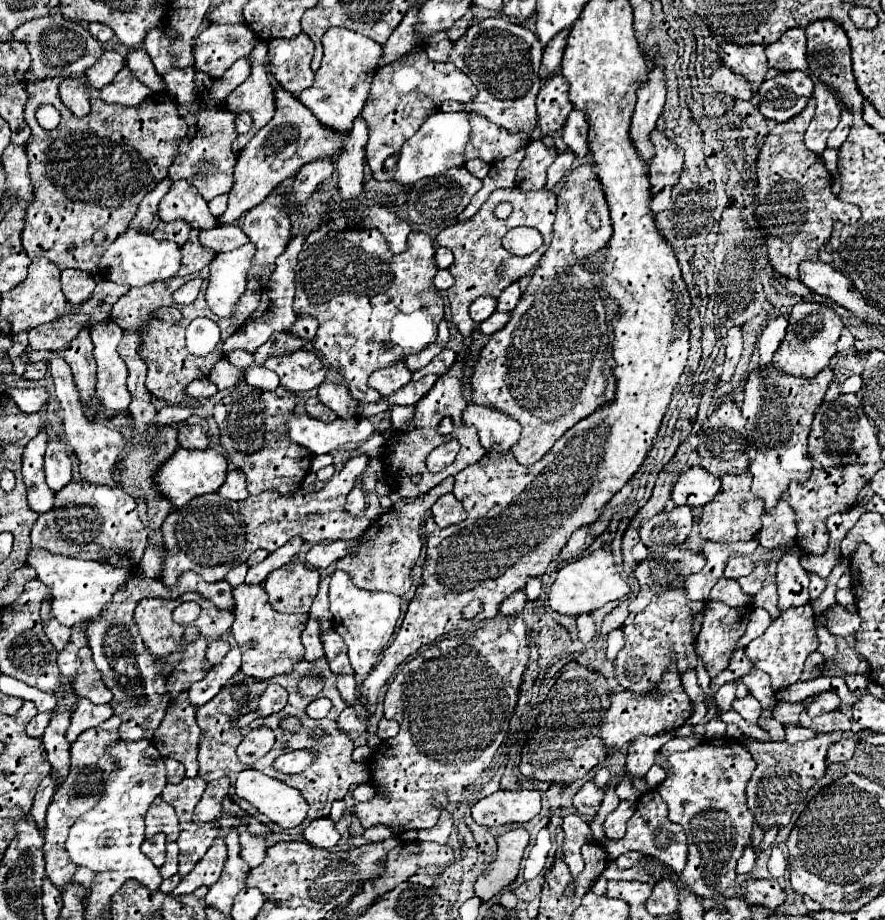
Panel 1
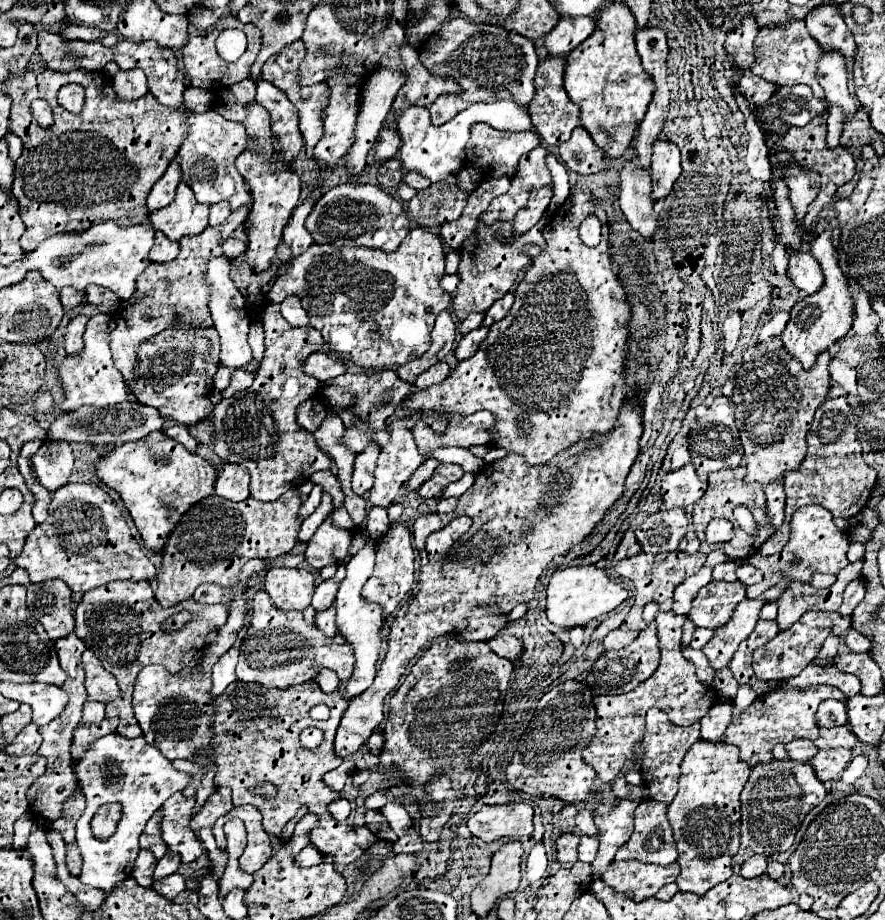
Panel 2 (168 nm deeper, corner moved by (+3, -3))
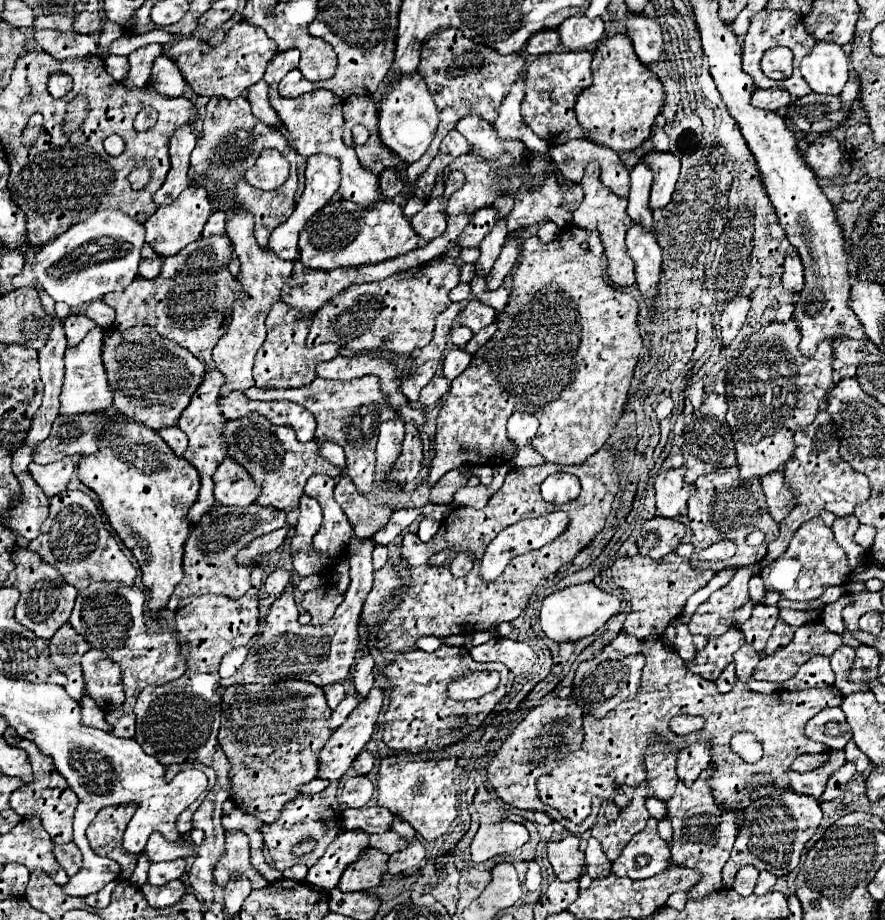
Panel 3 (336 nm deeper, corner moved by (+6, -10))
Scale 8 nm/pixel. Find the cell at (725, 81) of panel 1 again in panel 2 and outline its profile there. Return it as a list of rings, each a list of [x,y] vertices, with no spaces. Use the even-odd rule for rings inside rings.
[[[745,72],[735,88],[747,98],[747,102],[751,106],[761,106],[761,104],[767,104],[769,96],[775,92],[777,86],[763,80],[763,78],[759,78],[759,76],[755,76],[755,74]]]

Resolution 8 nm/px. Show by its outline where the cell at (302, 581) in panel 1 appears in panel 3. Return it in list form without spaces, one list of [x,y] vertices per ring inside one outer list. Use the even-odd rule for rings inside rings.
[[[280,567],[280,569],[272,571],[272,573],[266,577],[266,581],[264,581],[264,589],[266,589],[268,595],[278,597],[278,595],[284,593],[288,581],[290,581],[290,571],[286,571],[284,567]]]

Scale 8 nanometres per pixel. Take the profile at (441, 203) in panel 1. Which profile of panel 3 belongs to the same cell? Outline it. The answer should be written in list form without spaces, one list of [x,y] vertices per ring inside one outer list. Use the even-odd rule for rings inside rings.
[[[442,195],[440,199],[428,199],[424,209],[412,217],[412,229],[424,239],[432,241],[440,237],[446,229],[446,215],[440,211],[440,207],[446,203],[448,195]]]

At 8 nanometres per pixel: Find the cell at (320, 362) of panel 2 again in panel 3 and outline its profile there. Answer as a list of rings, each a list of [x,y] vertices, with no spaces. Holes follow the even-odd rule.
[[[368,353],[354,355],[354,357],[338,357],[338,359],[320,363],[316,367],[316,373],[318,373],[318,377],[340,379],[340,381],[350,381],[350,379],[362,377],[362,375],[378,375],[382,393],[388,399],[388,405],[398,415],[408,405],[408,399],[400,391],[400,385],[396,379],[396,363],[388,361],[384,357],[372,357]]]

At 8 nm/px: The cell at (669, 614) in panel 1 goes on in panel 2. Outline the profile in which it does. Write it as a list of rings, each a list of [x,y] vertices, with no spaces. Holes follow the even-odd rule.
[[[649,602],[645,606],[645,622],[647,622],[647,630],[643,630],[643,634],[639,632],[639,636],[625,646],[623,650],[607,650],[601,654],[601,658],[595,662],[591,674],[587,676],[587,684],[591,686],[593,694],[625,694],[635,690],[635,686],[643,680],[647,680],[659,666],[659,644],[657,644],[657,632],[655,632],[655,614],[659,612],[659,604],[657,602]]]

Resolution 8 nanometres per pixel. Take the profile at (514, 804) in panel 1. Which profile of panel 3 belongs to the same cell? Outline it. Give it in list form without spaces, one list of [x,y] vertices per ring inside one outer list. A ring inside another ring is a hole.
[[[492,823],[480,825],[472,845],[470,845],[470,859],[474,863],[482,863],[492,859],[494,855],[512,853],[520,849],[528,841],[528,829],[522,823]]]

